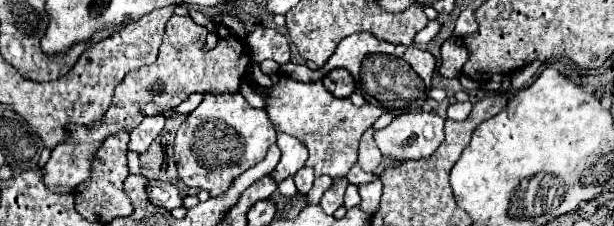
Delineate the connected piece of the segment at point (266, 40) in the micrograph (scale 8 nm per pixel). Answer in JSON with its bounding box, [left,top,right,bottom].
[246,27,290,65]

